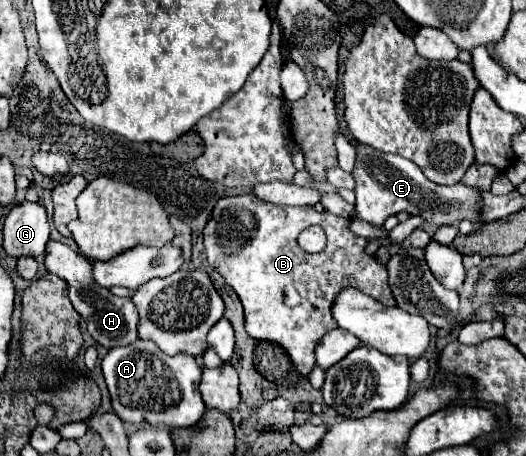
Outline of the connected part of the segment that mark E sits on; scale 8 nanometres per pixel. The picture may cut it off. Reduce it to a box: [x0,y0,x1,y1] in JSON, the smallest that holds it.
[352,145,480,225]

